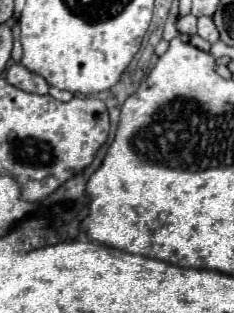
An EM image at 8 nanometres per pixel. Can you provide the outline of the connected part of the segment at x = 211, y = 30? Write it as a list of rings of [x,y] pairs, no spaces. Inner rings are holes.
[[[200,16],[198,18],[198,36],[202,36],[208,42],[218,42],[218,30],[216,30],[210,16]]]

